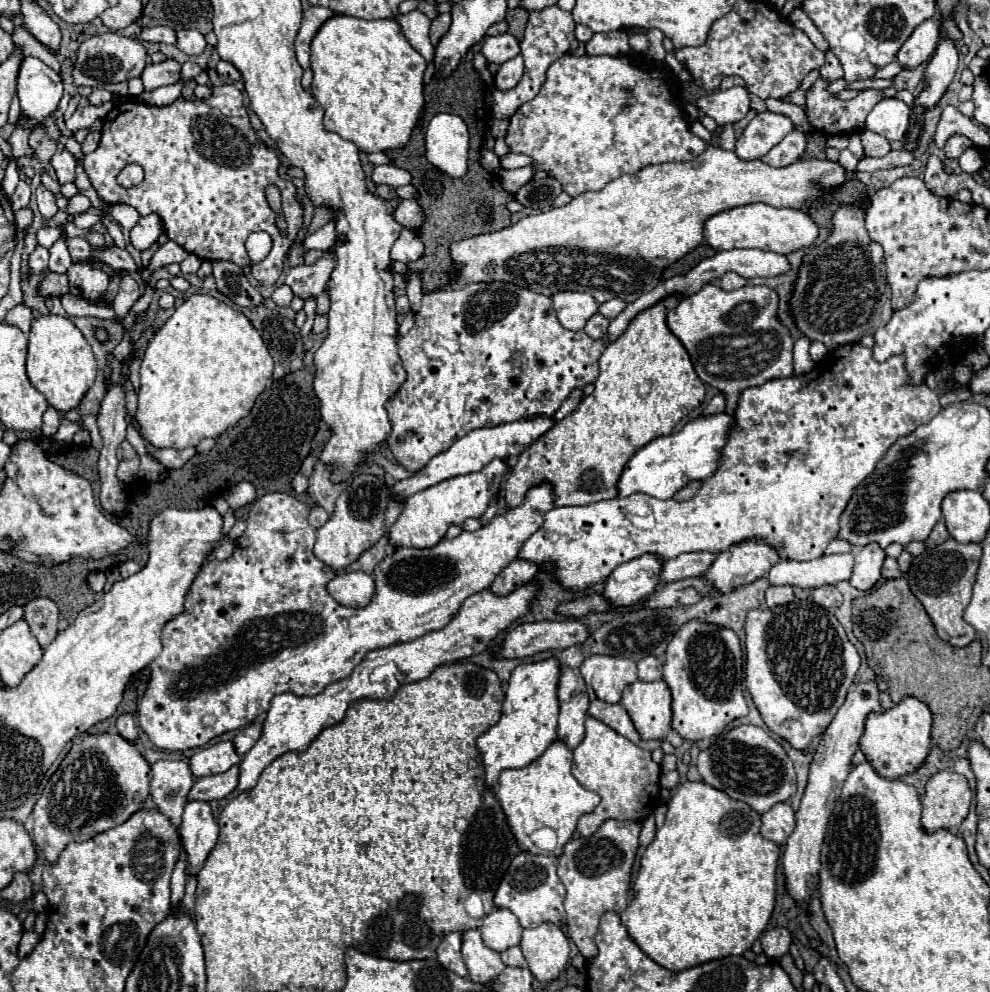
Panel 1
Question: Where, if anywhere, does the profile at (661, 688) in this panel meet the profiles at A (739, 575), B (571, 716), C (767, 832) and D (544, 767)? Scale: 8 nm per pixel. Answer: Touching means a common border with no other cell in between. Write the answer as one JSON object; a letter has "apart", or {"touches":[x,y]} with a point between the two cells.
{"A":"apart","B":"apart","C":"apart","D":"apart"}

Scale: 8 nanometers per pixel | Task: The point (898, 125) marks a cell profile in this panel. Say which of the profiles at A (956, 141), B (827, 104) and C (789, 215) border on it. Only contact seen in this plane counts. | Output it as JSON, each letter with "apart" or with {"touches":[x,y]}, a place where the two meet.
{"A":"apart","B":{"touches":[871,110]},"C":"apart"}

